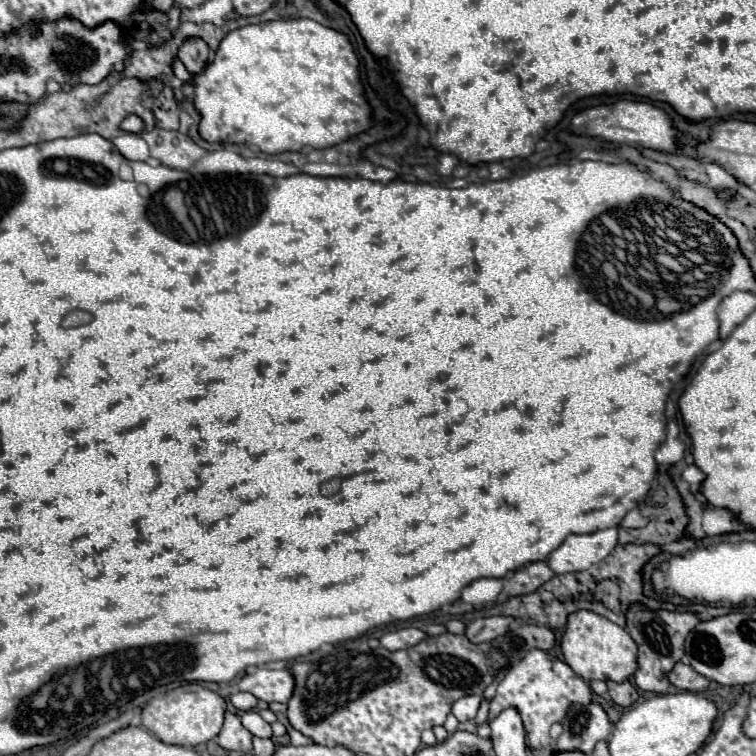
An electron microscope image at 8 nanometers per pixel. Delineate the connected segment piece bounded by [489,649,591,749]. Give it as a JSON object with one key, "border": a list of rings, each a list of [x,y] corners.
{"border":[[[531,649],[519,663],[511,665],[505,677],[499,681],[497,693],[489,703],[489,721],[495,719],[507,707],[515,707],[523,719],[529,745],[533,749],[539,749],[539,745],[545,747],[551,741],[549,727],[555,721],[561,721],[573,703],[587,705],[589,701],[591,701],[589,685],[581,677],[577,677],[573,669],[565,665],[565,661],[549,655],[547,651]]]}

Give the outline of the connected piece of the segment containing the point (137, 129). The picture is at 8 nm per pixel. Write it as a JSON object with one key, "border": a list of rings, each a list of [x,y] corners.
{"border":[[[129,115],[129,117],[125,117],[125,121],[121,123],[121,129],[123,131],[129,131],[129,133],[141,133],[143,129],[145,129],[145,123],[137,117],[137,115]]]}

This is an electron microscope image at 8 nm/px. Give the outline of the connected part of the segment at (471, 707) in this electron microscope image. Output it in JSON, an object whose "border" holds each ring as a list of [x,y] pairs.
{"border":[[[467,695],[467,697],[461,697],[453,703],[453,709],[451,713],[459,719],[459,721],[469,721],[469,719],[475,719],[475,713],[479,709],[479,703],[481,703],[481,697],[479,695]]]}

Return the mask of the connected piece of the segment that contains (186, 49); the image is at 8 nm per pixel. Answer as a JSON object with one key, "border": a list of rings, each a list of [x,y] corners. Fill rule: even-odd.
{"border":[[[193,39],[193,41],[185,41],[185,45],[181,45],[177,57],[191,75],[197,75],[205,69],[207,53],[209,53],[209,47],[205,45],[205,41]]]}

